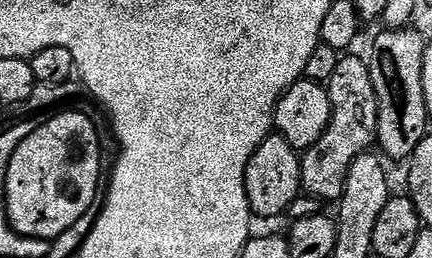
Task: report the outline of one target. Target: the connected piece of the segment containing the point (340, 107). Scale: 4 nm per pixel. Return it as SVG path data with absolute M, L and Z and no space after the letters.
M341 56L334 75L326 82L332 104L332 122L322 139L300 158L300 183L303 192L323 203L339 202L344 194L350 167L356 159L369 152L377 144L378 95L374 91L374 79L370 79L367 60L362 56Z

